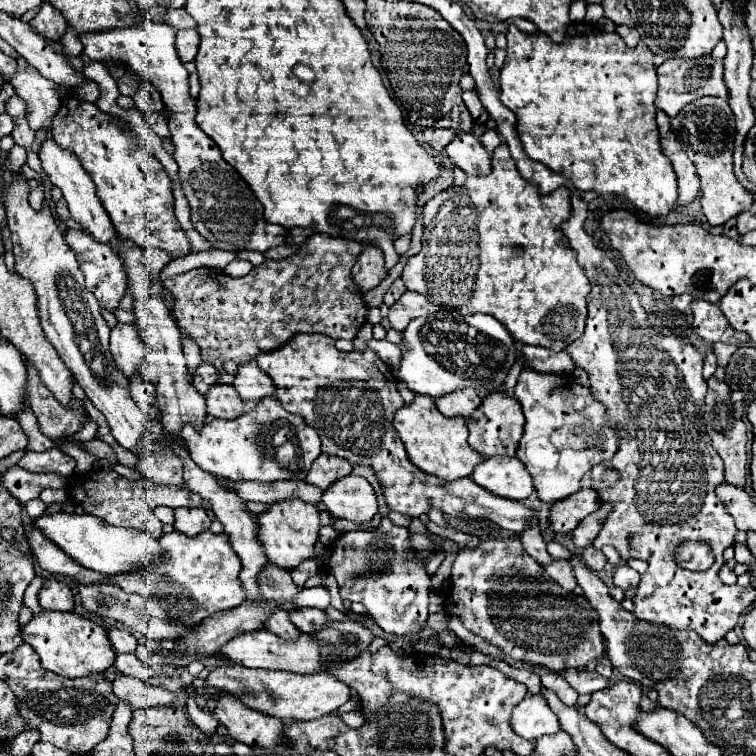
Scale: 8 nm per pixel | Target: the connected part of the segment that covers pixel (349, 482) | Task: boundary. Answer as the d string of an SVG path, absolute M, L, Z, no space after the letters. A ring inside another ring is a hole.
M348 474L332 484L322 494L322 504L336 518L352 520L352 522L370 522L378 512L378 502L374 488L364 476Z

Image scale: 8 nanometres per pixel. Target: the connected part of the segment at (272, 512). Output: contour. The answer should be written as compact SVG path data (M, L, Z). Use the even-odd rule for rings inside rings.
M298 498L280 500L270 504L266 512L256 514L256 522L258 522L258 542L272 564L278 564L282 568L296 568L302 560L310 558L312 546L318 540L320 530L316 506L306 504Z

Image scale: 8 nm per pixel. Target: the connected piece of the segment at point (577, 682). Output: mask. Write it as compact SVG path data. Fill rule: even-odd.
M566 670L562 672L566 682L578 692L578 694L592 694L596 690L602 690L608 686L608 678L602 678L596 672L580 672L580 670Z

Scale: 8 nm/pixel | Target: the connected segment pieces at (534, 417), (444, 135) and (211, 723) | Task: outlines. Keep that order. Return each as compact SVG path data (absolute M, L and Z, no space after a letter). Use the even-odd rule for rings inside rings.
M522 366L514 396L522 404L526 426L516 458L528 468L538 498L542 502L556 502L580 490L580 478L594 466L618 452L618 440L612 428L602 420L604 408L590 392L574 388L574 382L564 374L536 372Z
M424 128L424 140L436 150L442 152L444 146L454 138L456 130L446 130L446 128Z
M192 684L185 686L185 697L187 712L192 722L206 734L216 732L218 721L209 711L200 709L197 706Z

